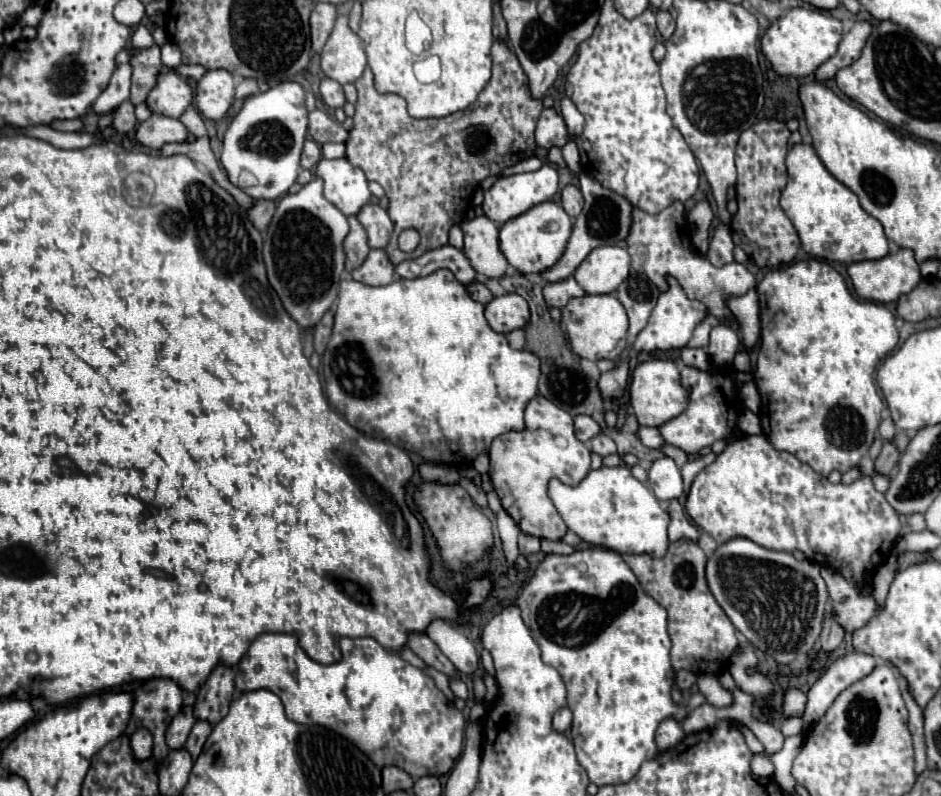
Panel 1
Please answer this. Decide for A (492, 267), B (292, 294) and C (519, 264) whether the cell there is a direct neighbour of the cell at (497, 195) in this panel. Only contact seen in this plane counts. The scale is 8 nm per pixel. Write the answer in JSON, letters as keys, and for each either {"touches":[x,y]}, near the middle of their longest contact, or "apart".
{"A":{"touches":[490,219]},"B":"apart","C":{"touches":[526,210]}}

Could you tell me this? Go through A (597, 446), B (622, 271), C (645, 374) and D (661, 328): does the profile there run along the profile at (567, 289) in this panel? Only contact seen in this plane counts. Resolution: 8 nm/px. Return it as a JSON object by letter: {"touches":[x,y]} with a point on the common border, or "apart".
{"A":"apart","B":{"touches":[578,284]},"C":"apart","D":"apart"}

